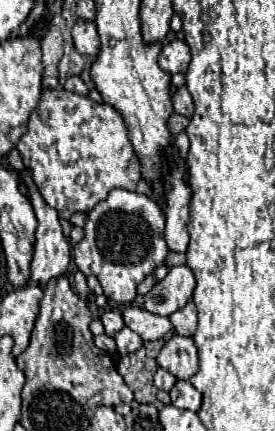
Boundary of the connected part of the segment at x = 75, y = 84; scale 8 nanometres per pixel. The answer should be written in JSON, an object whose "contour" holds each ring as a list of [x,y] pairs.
{"contour":[[[79,76],[67,78],[67,82],[63,84],[63,88],[65,88],[65,90],[69,90],[69,92],[75,92],[75,94],[79,94],[79,96],[87,96],[87,94],[89,94],[87,86],[83,84],[83,80],[81,80]]]}

